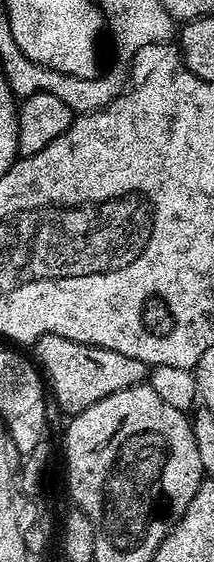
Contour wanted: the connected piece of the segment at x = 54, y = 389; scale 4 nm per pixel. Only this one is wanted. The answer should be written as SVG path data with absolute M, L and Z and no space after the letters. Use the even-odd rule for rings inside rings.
M41 336L34 342L33 350L34 361L49 387L54 405L56 402L67 416L80 414L89 408L89 404L97 404L97 400L105 400L105 396L113 396L113 392L144 385L149 378L149 368L141 360L133 360L133 356L121 356L121 352L113 352L109 348L65 340L65 336Z

